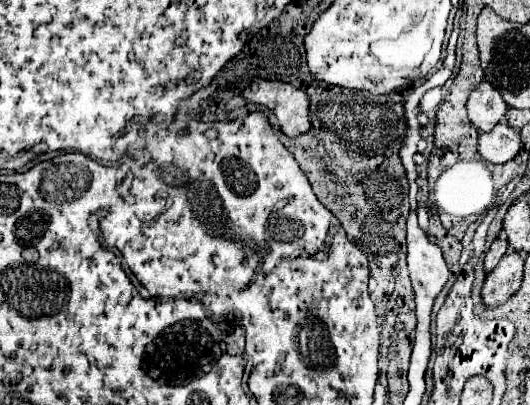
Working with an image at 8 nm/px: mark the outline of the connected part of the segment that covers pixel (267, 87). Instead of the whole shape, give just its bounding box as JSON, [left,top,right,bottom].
[243,78,309,136]

